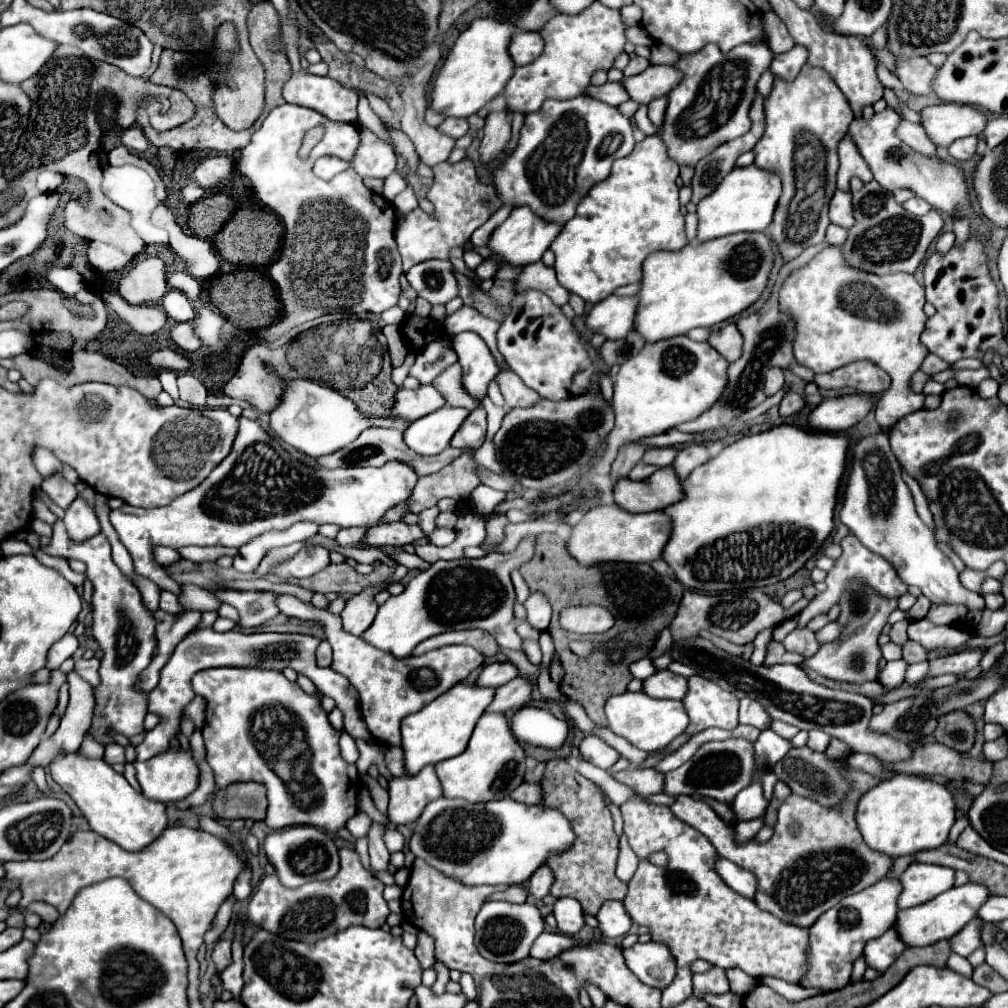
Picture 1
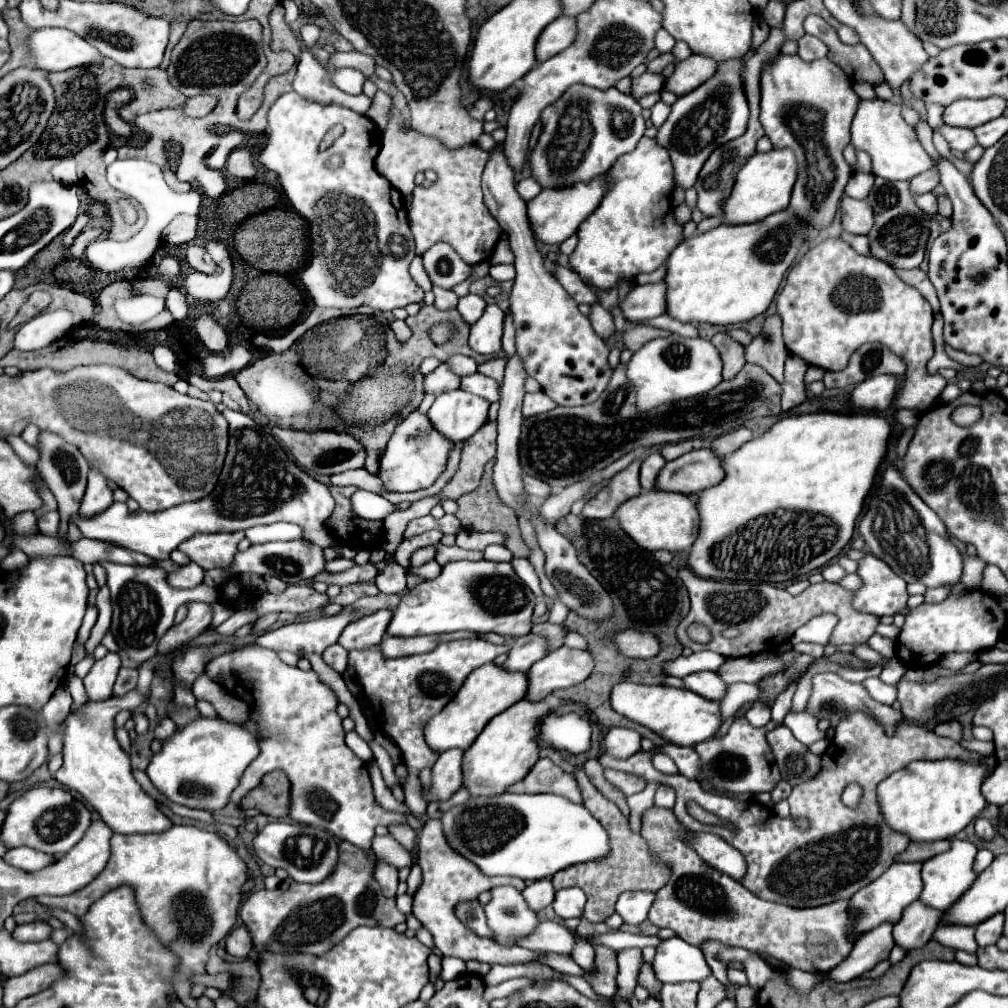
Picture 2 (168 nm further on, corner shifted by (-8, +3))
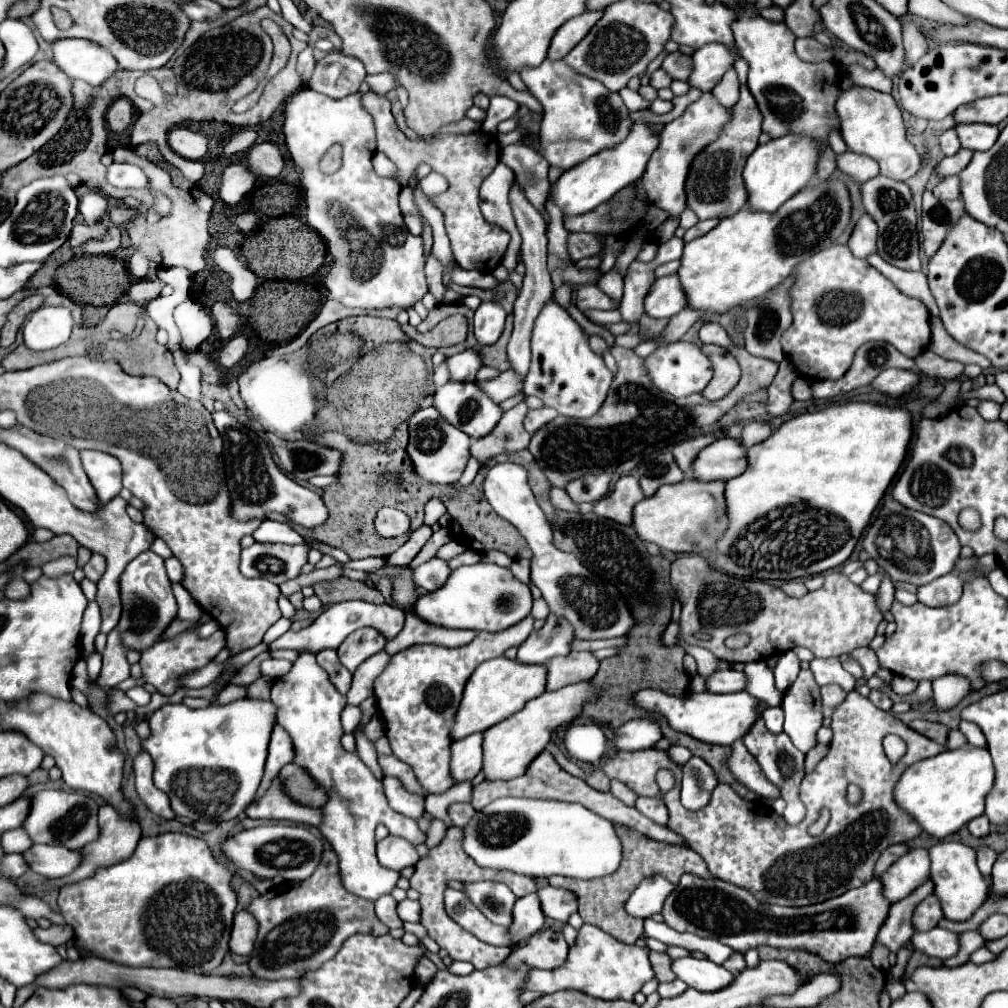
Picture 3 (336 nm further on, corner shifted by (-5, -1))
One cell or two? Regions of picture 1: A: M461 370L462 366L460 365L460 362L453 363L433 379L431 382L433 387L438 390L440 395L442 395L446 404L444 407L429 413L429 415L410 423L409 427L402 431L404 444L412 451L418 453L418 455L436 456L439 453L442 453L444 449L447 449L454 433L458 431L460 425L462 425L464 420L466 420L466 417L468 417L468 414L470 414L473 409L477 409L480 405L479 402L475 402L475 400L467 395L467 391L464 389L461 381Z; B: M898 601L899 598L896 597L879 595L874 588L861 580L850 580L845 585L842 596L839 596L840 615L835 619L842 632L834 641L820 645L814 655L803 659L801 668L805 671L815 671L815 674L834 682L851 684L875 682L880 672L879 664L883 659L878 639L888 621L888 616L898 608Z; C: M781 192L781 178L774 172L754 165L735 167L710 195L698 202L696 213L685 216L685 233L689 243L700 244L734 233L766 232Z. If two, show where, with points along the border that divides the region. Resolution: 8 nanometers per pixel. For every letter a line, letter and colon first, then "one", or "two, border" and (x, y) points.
A: two, border (446, 404), (461, 406), (471, 411)
B: one
C: two, border (696, 213), (696, 227), (695, 241)

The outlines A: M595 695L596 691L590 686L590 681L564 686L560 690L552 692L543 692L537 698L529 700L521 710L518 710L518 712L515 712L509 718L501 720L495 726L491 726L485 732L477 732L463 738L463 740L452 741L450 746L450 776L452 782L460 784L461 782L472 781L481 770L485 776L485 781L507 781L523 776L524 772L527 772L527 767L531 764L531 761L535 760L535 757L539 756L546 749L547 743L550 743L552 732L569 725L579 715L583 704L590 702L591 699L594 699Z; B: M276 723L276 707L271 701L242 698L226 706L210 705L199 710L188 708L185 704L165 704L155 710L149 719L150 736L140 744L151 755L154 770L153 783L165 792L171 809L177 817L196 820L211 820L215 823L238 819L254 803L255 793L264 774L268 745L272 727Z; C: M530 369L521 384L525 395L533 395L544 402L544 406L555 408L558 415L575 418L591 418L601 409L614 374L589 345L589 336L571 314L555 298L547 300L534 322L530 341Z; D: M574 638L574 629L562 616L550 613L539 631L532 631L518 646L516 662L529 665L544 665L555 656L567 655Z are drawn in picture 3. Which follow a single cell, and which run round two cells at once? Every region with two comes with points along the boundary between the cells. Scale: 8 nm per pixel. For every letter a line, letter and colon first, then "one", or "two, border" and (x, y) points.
A: two, border (482, 733), (481, 751), (482, 769)
B: one
C: one
D: one

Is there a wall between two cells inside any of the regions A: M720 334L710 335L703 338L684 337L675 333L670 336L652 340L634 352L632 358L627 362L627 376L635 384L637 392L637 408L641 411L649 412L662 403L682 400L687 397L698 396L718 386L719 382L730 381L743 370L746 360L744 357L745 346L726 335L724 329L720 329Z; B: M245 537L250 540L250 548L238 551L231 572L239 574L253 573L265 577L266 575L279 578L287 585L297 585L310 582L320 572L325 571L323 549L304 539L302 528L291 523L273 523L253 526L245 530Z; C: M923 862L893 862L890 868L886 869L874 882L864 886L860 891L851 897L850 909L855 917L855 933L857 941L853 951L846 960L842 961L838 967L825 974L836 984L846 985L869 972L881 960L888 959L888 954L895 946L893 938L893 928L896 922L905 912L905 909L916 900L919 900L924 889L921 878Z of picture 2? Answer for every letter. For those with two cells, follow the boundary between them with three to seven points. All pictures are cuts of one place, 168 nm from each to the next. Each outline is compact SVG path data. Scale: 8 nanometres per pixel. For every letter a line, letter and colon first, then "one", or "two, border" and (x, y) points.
A: two, border (709, 336), (709, 341), (718, 352), (721, 360), (721, 377), (723, 380)
B: two, border (303, 538), (265, 541), (251, 545)
C: two, border (894, 923), (891, 920), (886, 920), (858, 936)

